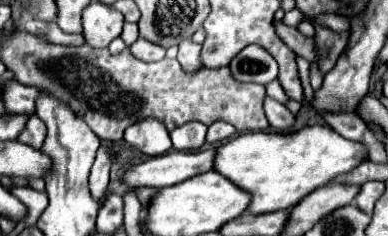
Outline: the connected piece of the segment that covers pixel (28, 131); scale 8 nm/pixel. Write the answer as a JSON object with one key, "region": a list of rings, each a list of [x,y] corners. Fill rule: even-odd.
{"region":[[[35,114],[29,116],[29,122],[17,140],[23,144],[29,144],[31,148],[41,148],[43,140],[45,140],[45,124],[39,120],[39,116],[35,116]]]}

